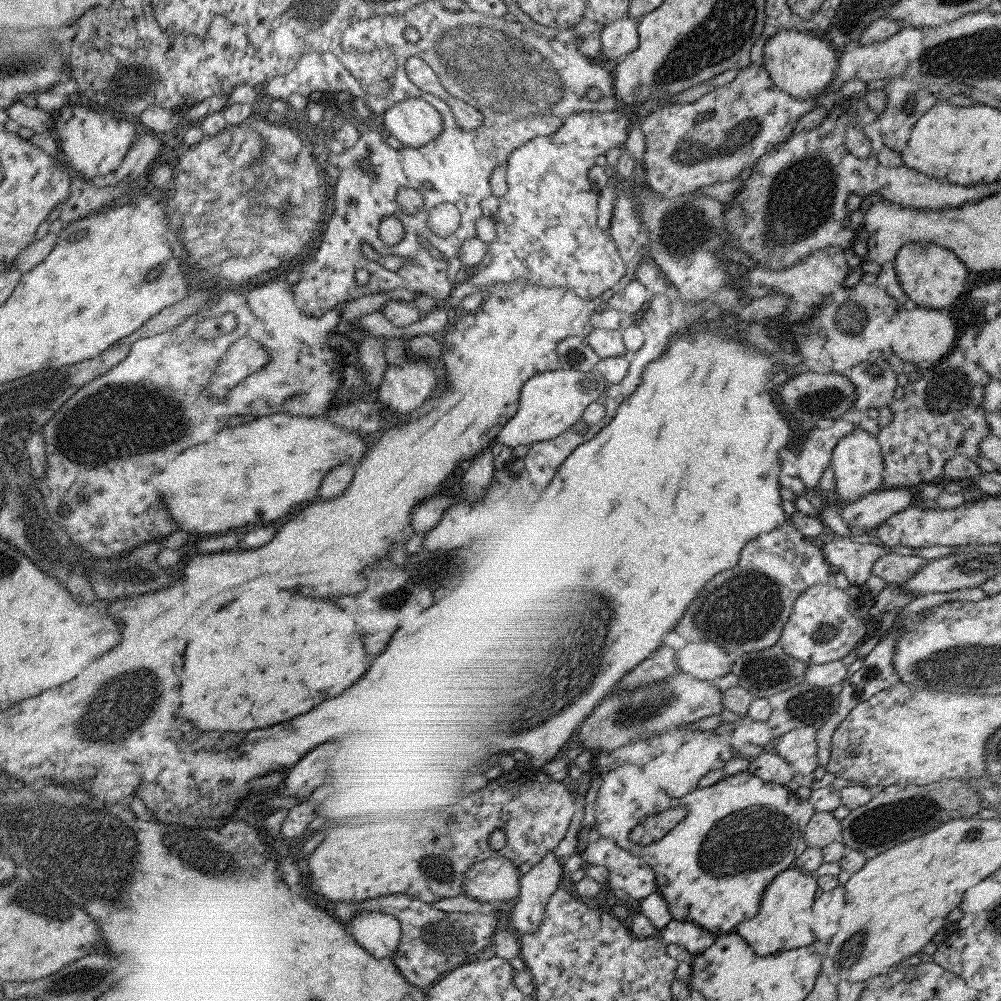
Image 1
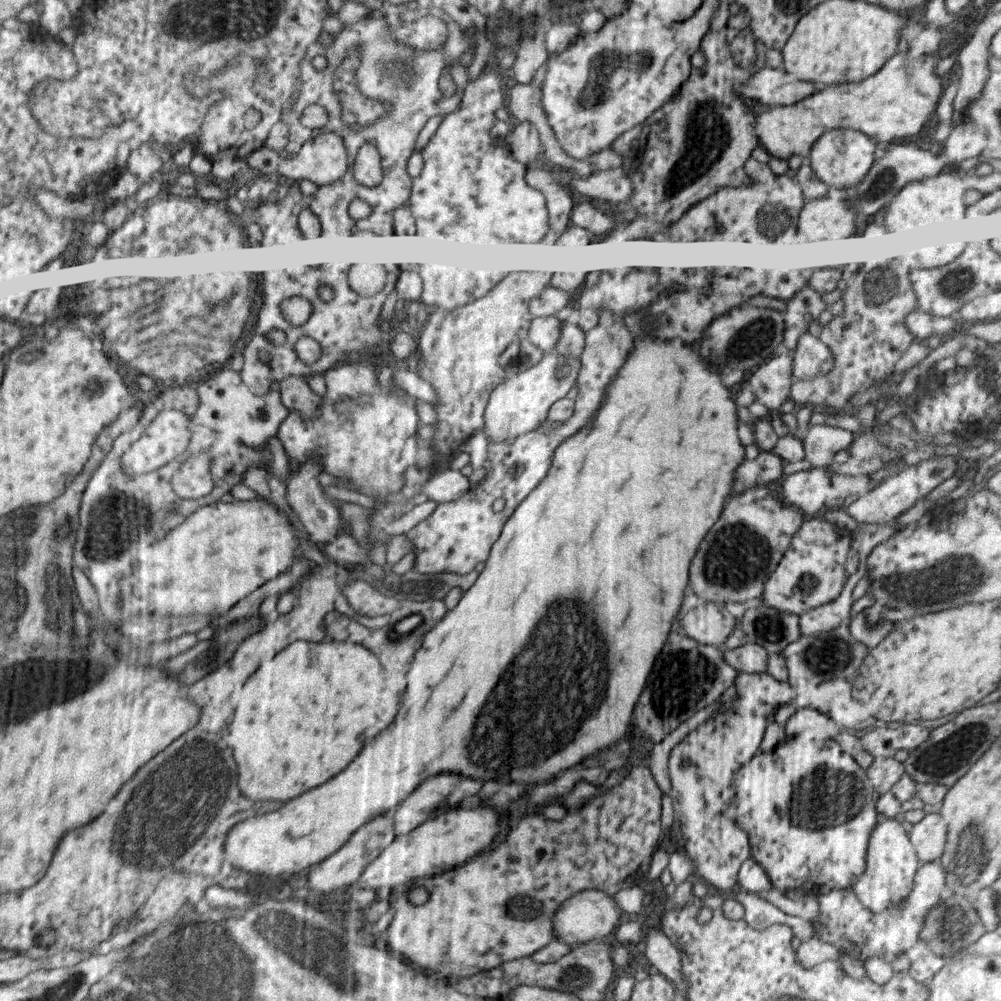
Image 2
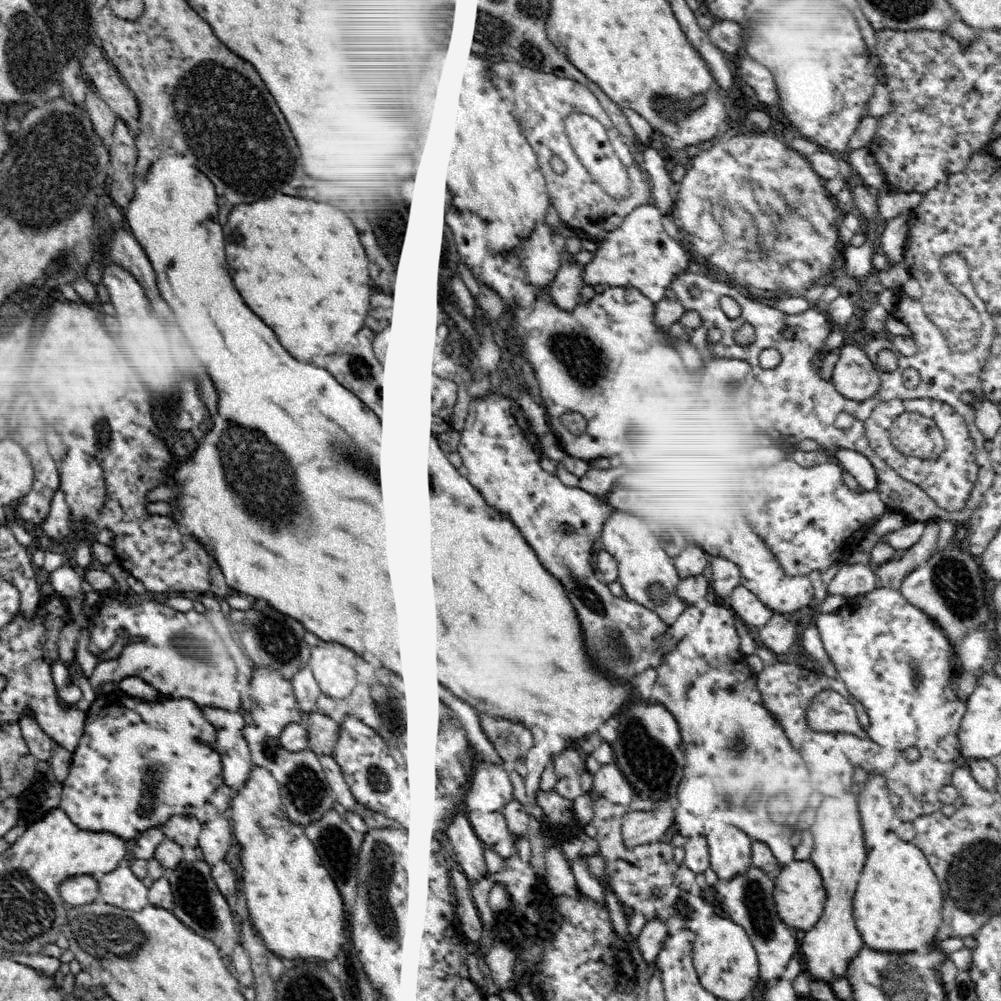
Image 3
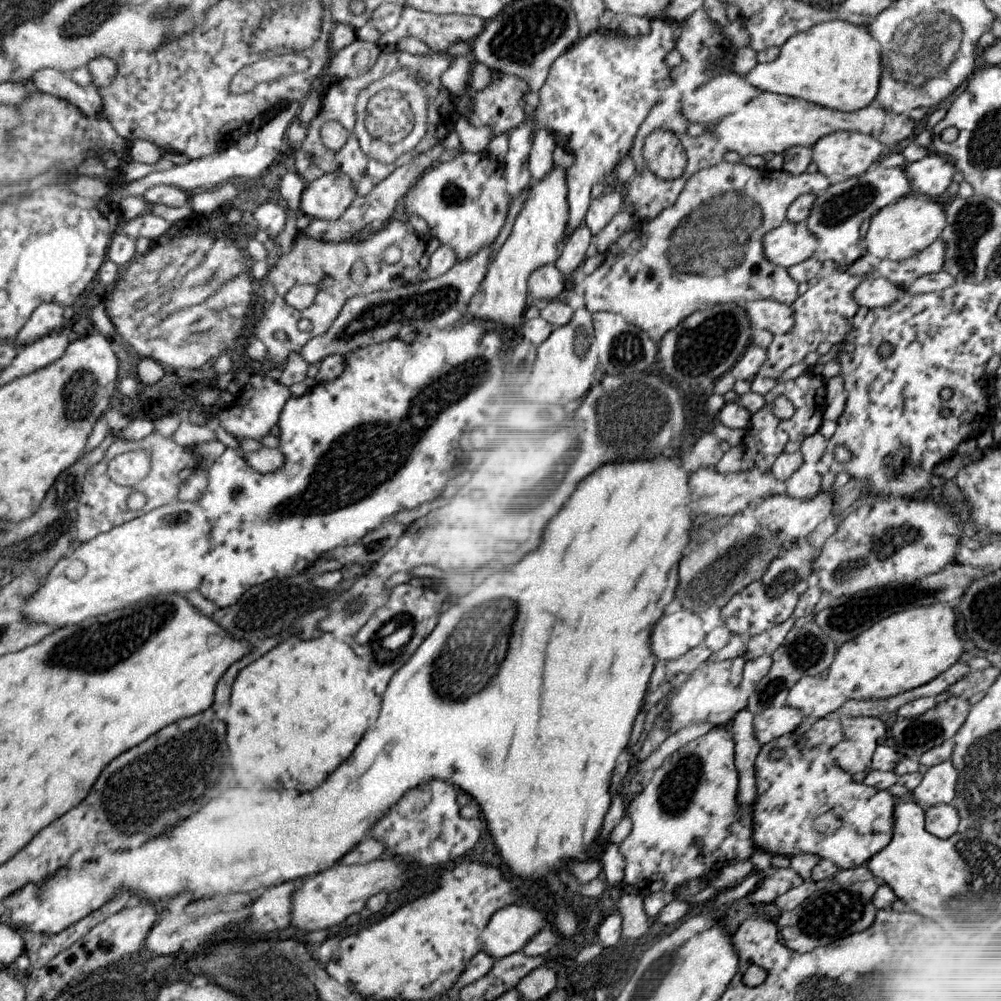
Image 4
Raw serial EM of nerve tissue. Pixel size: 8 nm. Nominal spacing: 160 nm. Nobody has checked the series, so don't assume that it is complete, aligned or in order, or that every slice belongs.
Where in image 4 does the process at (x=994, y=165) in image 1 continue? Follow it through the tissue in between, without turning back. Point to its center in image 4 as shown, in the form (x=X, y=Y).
(x=837, y=65)

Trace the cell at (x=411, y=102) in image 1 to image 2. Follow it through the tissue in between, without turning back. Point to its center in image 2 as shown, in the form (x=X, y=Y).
(x=323, y=159)

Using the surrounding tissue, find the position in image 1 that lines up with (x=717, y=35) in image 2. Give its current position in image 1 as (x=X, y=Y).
(x=828, y=112)

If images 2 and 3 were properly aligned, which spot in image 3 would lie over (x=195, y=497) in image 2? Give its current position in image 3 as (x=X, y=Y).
(x=559, y=196)

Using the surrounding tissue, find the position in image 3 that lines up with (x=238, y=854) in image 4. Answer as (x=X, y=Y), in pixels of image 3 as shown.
(x=161, y=191)

